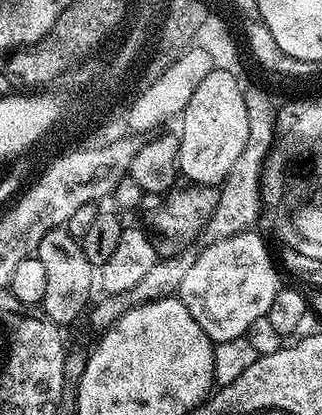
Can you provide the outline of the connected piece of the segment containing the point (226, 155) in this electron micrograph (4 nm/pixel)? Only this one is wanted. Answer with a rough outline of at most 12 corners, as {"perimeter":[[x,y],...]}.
{"perimeter":[[214,68],[178,122],[178,172],[214,185],[245,151],[249,114]]}

